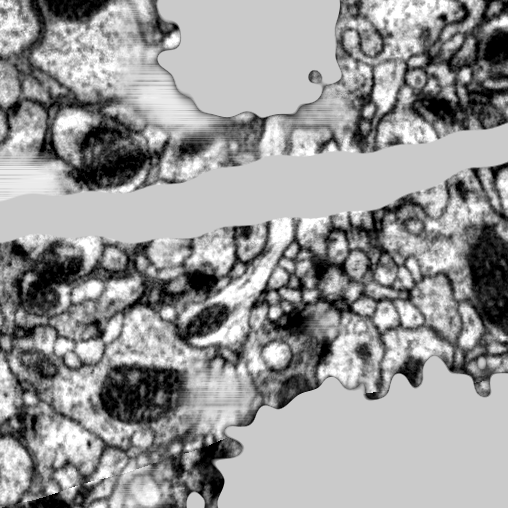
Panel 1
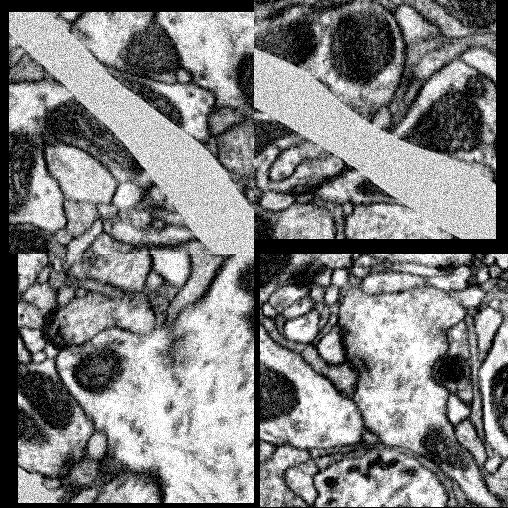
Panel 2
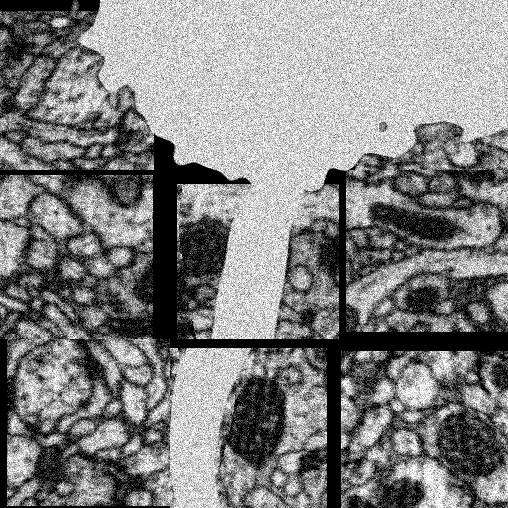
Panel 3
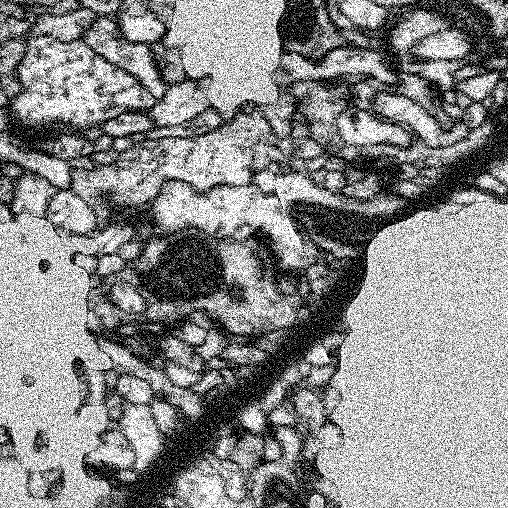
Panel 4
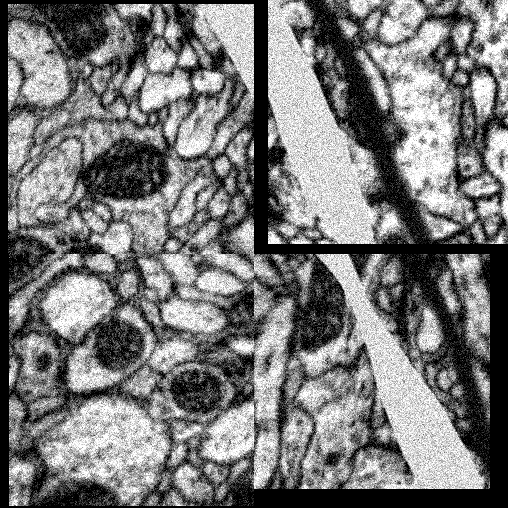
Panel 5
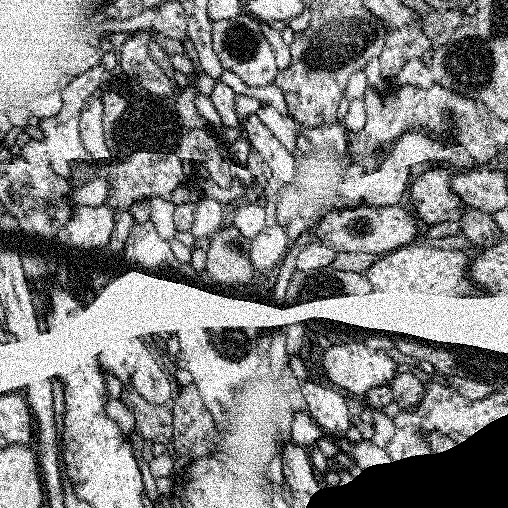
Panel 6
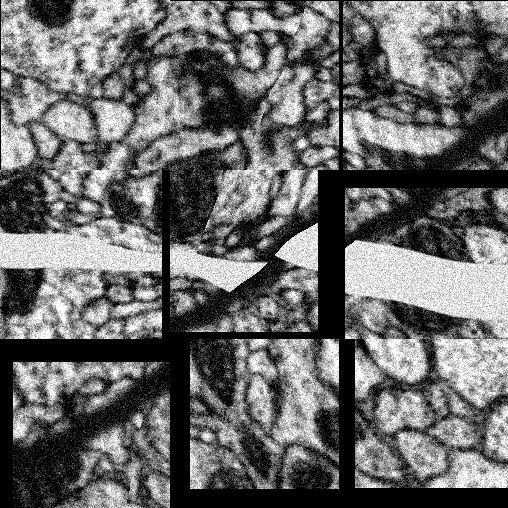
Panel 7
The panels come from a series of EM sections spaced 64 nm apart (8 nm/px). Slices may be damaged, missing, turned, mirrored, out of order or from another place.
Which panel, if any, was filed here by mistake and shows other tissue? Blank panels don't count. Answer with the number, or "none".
2

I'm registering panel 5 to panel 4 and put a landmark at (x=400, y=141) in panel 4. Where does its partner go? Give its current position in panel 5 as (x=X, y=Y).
(x=427, y=337)

